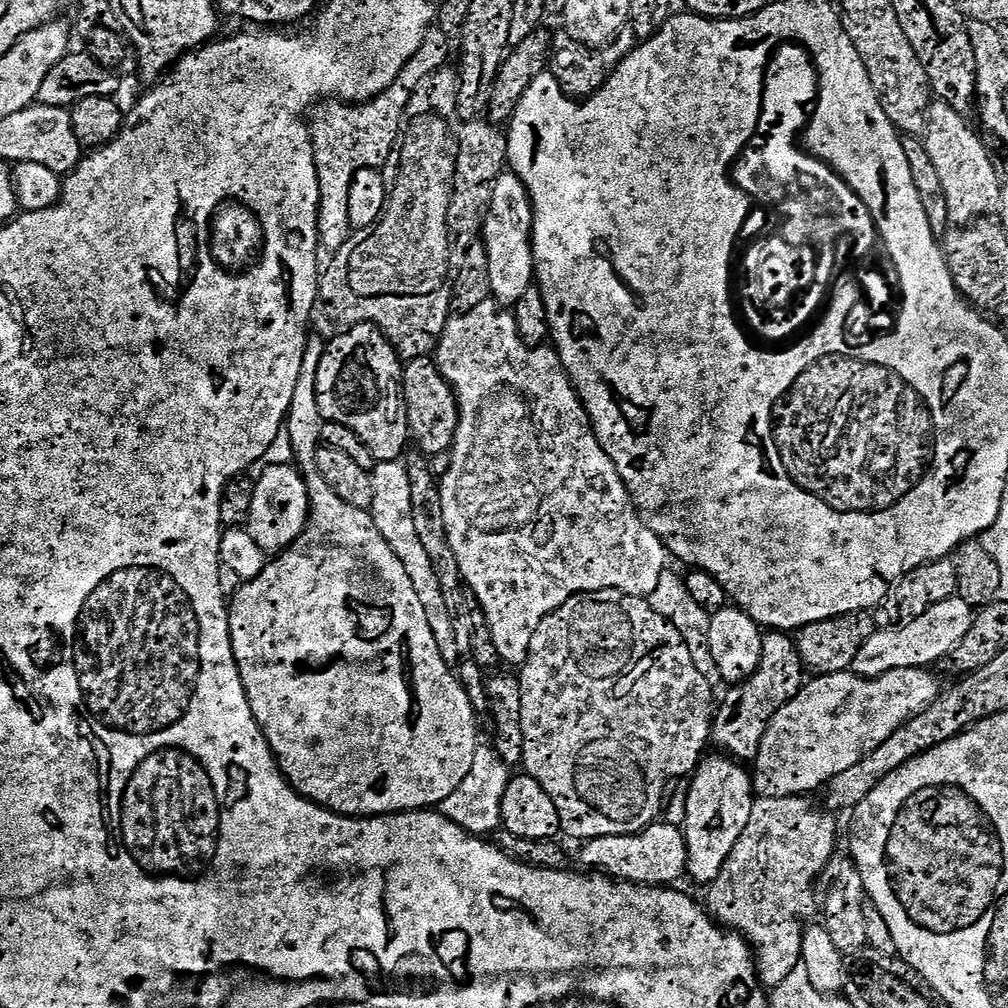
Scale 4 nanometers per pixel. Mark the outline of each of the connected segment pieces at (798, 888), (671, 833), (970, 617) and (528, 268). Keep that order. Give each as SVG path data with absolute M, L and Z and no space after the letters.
M807 795L786 798L759 797L750 810L750 822L742 830L742 838L730 850L730 858L722 866L718 878L707 885L707 911L713 920L748 942L756 962L758 979L765 989L777 988L796 968L801 967L804 954L806 922L818 912L816 879L825 875L836 852L836 820L823 807L815 808Z
M657 822L633 836L603 836L597 840L587 841L580 852L580 860L588 868L611 878L616 882L639 884L641 886L676 886L680 879L688 876L688 847L684 841L684 833L672 824Z
M958 594L941 598L913 616L916 617L909 624L904 624L893 632L873 631L866 638L862 650L858 650L851 671L862 680L877 680L890 670L928 668L938 663L943 656L955 653L960 643L970 634L974 623L974 610Z
M505 170L496 179L492 187L492 203L489 204L484 217L482 229L482 247L488 263L486 287L492 291L491 299L500 306L516 304L528 291L534 288L534 269L532 267L532 199L528 196L526 186L516 177L516 173Z

